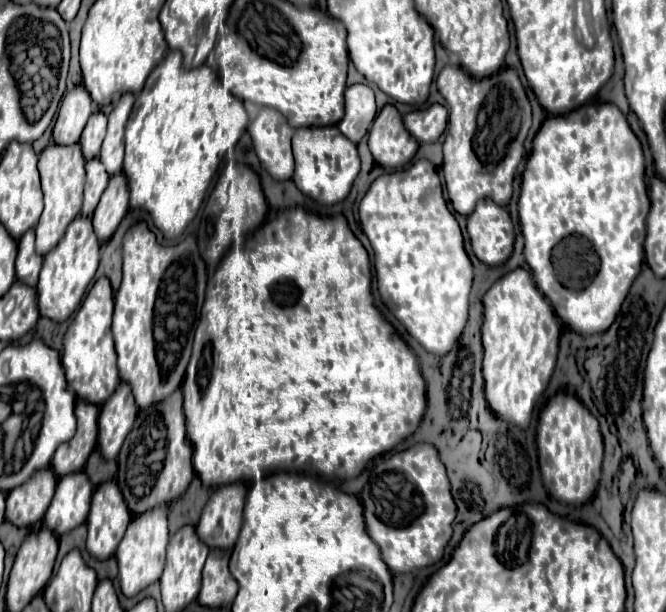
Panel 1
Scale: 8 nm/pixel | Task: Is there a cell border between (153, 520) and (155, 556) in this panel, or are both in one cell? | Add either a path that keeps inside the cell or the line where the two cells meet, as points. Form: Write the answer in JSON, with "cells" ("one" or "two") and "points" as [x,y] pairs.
{"cells":"one","points":[[157,533]]}

